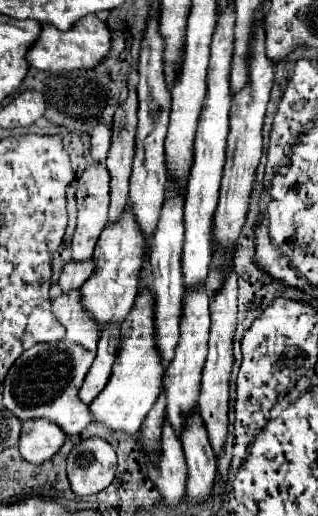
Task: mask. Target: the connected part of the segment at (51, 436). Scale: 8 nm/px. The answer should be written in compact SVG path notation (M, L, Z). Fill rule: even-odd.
M28 420L22 424L20 454L32 464L42 464L60 450L64 440L66 436L56 424L48 424L48 420Z

